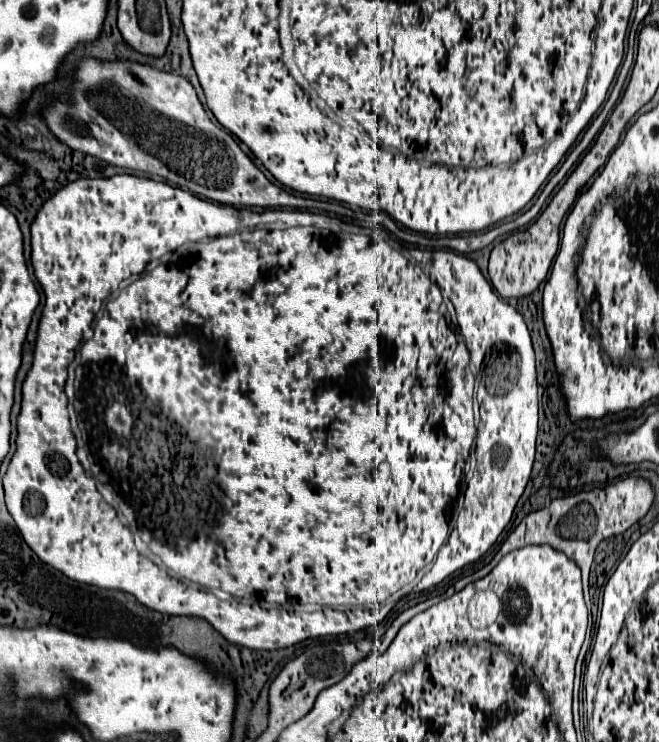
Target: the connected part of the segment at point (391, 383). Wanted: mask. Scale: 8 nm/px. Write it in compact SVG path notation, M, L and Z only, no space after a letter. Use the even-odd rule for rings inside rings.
M114 175L114 177L108 177L108 179L76 179L76 181L72 181L72 183L68 183L68 185L66 185L66 187L62 187L62 189L60 189L60 191L58 191L58 193L56 193L56 195L54 195L54 197L52 197L52 199L48 199L48 201L46 201L46 203L44 203L44 205L42 205L42 209L40 209L40 211L38 211L38 215L36 215L36 219L34 219L34 223L32 223L32 229L30 229L30 233L32 233L32 267L34 267L34 275L36 275L36 279L38 279L38 283L40 283L40 285L42 285L42 289L44 289L44 293L46 293L46 309L44 309L44 311L42 311L42 319L40 319L40 327L38 327L38 339L36 339L36 349L34 349L34 361L32 361L32 369L30 369L30 371L28 371L28 375L26 375L26 379L24 379L24 385L22 385L22 411L20 411L20 415L18 415L18 421L20 421L20 429L18 429L18 439L16 439L16 453L14 453L14 457L12 457L12 461L10 461L10 465L8 465L8 471L6 471L6 475L4 475L4 478L3 478L3 487L4 487L4 491L6 491L6 507L8 507L8 511L10 511L10 515L12 515L12 519L14 519L14 521L16 521L16 525L18 525L18 529L20 529L20 533L22 533L22 537L24 537L24 541L26 541L26 543L28 543L28 547L30 547L30 549L32 549L32 551L34 551L34 553L36 553L36 555L38 555L38 557L40 557L40 559L42 559L42 561L44 561L44 563L48 563L48 565L52 565L52 567L54 567L54 569L58 569L58 571L60 571L60 573L64 573L64 575L66 575L66 577L70 577L70 579L74 579L74 581L80 581L80 583L86 583L86 585L96 585L96 587L102 587L102 589L120 589L120 591L124 591L124 593L130 593L130 595L134 595L134 597L136 597L136 599L138 599L138 601L140 601L140 603L142 603L142 605L146 605L146 607L150 607L150 609L154 609L154 611L162 611L162 613L168 613L168 615L196 615L196 617L204 617L204 619L208 619L208 621L210 621L210 623L212 623L212 625L214 625L214 627L216 627L216 631L218 631L218 633L220 633L220 635L222 635L222 637L224 637L224 639L226 639L226 641L232 641L232 643L234 643L234 645L242 645L242 647L248 647L248 649L264 649L264 651L272 651L272 649L284 649L284 647L290 647L290 645L296 645L296 643L300 643L300 641L304 641L304 639L310 639L310 638L316 638L316 637L324 637L324 635L344 635L344 634L345 634L345 635L347 635L347 636L352 636L352 635L353 635L353 634L354 634L354 633L355 633L355 632L357 632L357 631L360 631L360 629L364 629L364 627L373 627L373 626L376 626L376 625L378 625L378 624L380 624L380 623L381 623L381 622L382 622L382 621L383 621L383 620L384 620L384 617L386 617L386 615L388 615L388 613L390 613L390 611L392 611L392 607L394 607L394 605L396 605L396 603L394 603L394 593L396 593L396 591L400 591L400 589L402 589L402 587L406 587L406 585L410 585L410 583L412 583L412 581L414 581L414 579L416 579L416 575L418 575L418 573L421 573L421 576L420 576L420 577L421 577L421 578L420 578L420 579L419 579L419 581L418 581L418 583L417 583L417 585L416 585L416 587L415 587L415 589L414 589L414 591L413 591L413 592L415 592L415 593L420 593L420 592L423 592L423 591L424 591L424 590L425 590L425 591L426 591L426 590L428 590L428 589L430 589L430 588L432 588L432 587L435 587L435 586L437 586L437 585L438 585L438 583L440 583L440 581L442 581L442 579L446 579L446 577L448 577L448 575L450 575L450 573L454 573L454 571L456 571L456 569L460 569L460 567L464 567L464 565L468 565L468 563L472 563L472 561L476 561L476 559L478 559L478 557L482 557L482 555L484 555L484 553L486 553L486 551L488 551L488 549L490 549L490 545L492 545L492 543L494 543L494 541L496 541L496 539L498 539L498 535L500 535L500 533L502 533L502 531L504 531L504 527L506 527L506 525L508 525L508 523L510 523L510 519L512 519L512 511L514 511L514 507L516 507L516 503L518 503L518 499L520 499L520 497L522 497L522 493L524 493L524 489L526 489L526 485L528 485L528 481L530 481L530 473L532 473L532 465L534 465L534 460L535 460L535 452L536 452L536 439L537 439L537 435L538 435L538 429L539 429L539 427L538 427L538 422L539 422L539 403L540 403L540 399L539 399L539 395L538 395L538 383L536 383L536 361L534 361L534 349L532 349L532 341L530 341L530 333L528 333L528 327L526 327L526 323L524 323L524 317L522 317L522 315L520 315L520 313L518 313L518 311L516 311L516 309L514 309L514 307L512 307L512 305L508 305L508 303L506 303L506 301L502 301L502 299L500 299L500 297L498 297L498 295L496 295L496 291L494 291L494 289L492 289L492 285L490 285L490 283L488 283L488 281L486 281L486 277L484 277L484 275L482 275L482 273L480 273L480 269L478 269L478 265L476 265L476 263L474 263L474 261L472 261L472 259L468 259L468 257L464 257L464 255L456 255L456 253L452 253L452 251L428 251L428 253L426 253L426 255L424 255L424 265L422 265L422 267L418 267L418 263L416 263L416 261L410 261L410 259L406 259L406 257L404 257L404 255L402 255L402 253L400 253L400 251L396 251L396 249L394 249L394 247L390 247L390 245L388 245L388 243L386 243L386 239L384 239L384 237L380 237L380 235L362 235L362 233L346 233L346 231L340 231L340 233L332 233L332 231L328 231L328 229L320 229L320 227L330 227L330 223L328 223L328 221L326 221L326 217L328 217L328 215L321 215L321 213L314 213L314 212L310 212L310 211L307 211L307 210L305 210L305 211L302 211L302 210L298 210L298 209L280 209L280 208L277 208L277 209L276 209L276 208L274 208L274 209L272 209L272 208L267 208L267 209L265 209L265 210L264 210L264 211L263 211L263 212L261 212L261 213L258 213L258 212L257 212L257 213L256 213L256 212L254 212L254 211L251 211L251 210L248 210L248 209L245 209L245 208L242 208L242 209L237 209L237 208L234 208L234 207L231 207L231 206L223 206L223 205L219 205L219 204L217 204L217 203L213 203L213 202L210 202L210 201L204 201L204 199L198 199L198 197L194 197L194 195L192 195L192 193L188 193L188 191L182 191L182 189L178 189L178 187L172 187L172 185L168 185L168 183L164 183L164 181L154 181L154 179L148 179L148 177L136 177L136 175ZM140 269L144 269L144 271L142 271L142 275L140 275L140 277L138 277L138 279L136 279L136 281L134 281L134 283L130 283L130 285L128 285L128 287L124 287L124 289L120 289L120 281L124 281L124 277L130 277L130 275L138 275L138 273L140 273ZM116 289L120 289L120 291L118 291L118 295L116 295L116 297L112 297L112 299L108 299L108 303L106 303L106 307L104 307L104 313L102 313L102 317L100 317L100 319L98 319L98 321L96 321L96 325L94 325L94 341L86 341L86 343L84 343L84 349L80 349L80 359L82 359L82 363L80 363L80 367L78 367L78 369L76 369L76 383L74 383L74 389L76 389L76 395L74 395L74 411L76 411L76 417L78 417L78 429L80 429L80 439L84 439L84 441L86 441L86 443L88 443L88 447L90 447L90 455L92 455L92 473L94 473L94 476L93 476L93 475L92 475L92 474L91 474L91 473L89 473L89 475L88 475L88 473L86 473L86 471L84 471L84 469L82 469L82 465L80 465L80 461L78 461L78 457L76 457L76 439L74 439L74 435L72 435L72 431L70 431L70 421L68 421L68 409L66 409L66 403L68 403L68 401L66 401L66 393L64 393L64 383L66 383L66 377L68 377L68 375L66 375L66 369L68 369L68 363L70 363L70 361L72 361L72 357L74 357L74 353L76 353L76 345L80 345L80 341L84 341L84 333L88 333L88 325L92 325L92 317L96 317L96 311L100 311L100 305L102 305L102 301L104 301L104 299L106 299L106 297L108 297L108 295L112 295L112 291L116 291ZM444 295L448 295L448 297L450 297L450 299L452 299L452 303L454 303L454 307L456 307L456 325L454 325L454 323L450 323L450 320L451 320L451 317L450 317L450 313L448 313L448 309L446 309L446 305L445 305L445 303L444 303L444 301L442 301L442 297L444 297ZM470 359L472 359L472 363L473 363L473 364L474 364L474 367L476 367L476 369L480 369L480 377L482 377L482 383L480 383L480 385L482 385L482 387L480 387L480 391L478 391L478 401L480 401L480 425L478 425L478 433L477 433L477 428L476 428L476 425L475 425L475 418L474 418L474 411L473 411L473 397L474 397L474 392L475 392L475 377L474 377L474 373L472 373L472 371L470 371ZM475 439L476 439L476 471L474 471L474 477L472 477L472 478L470 478L470 481L468 481L468 483L466 483L466 479L467 479L467 476L468 476L468 472L469 472L469 470L470 470L470 469L469 469L469 468L470 468L470 464L469 464L469 461L470 461L470 451L471 451L471 449L472 449L472 446L473 446L473 444L474 444L474 442L475 442ZM462 495L464 495L464 503L466 503L466 509L464 509L464 505L462 505L462 507L458 507L458 505L460 505L460 503L458 503L458 501L460 501L460 497L462 497ZM124 511L128 511L128 513L130 513L130 515L132 515L132 517L125 517L125 516L124 516Z

